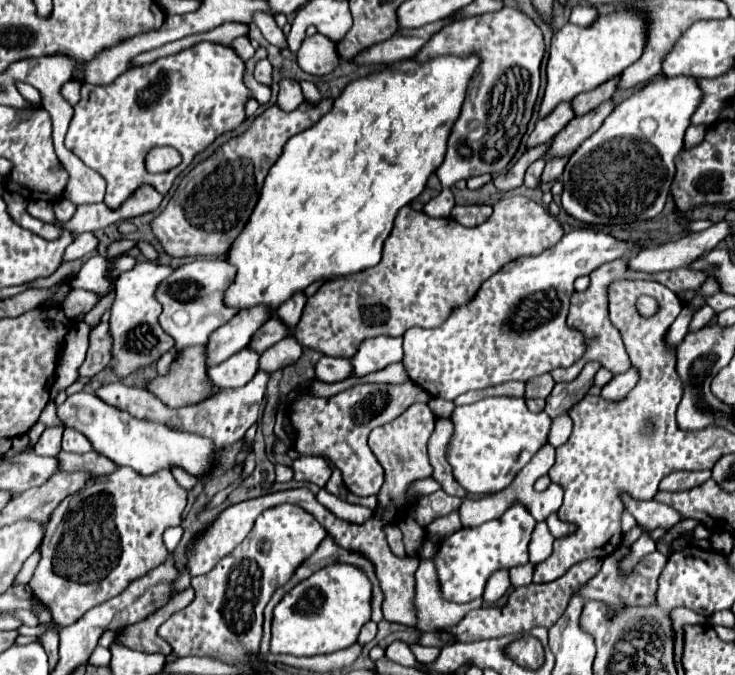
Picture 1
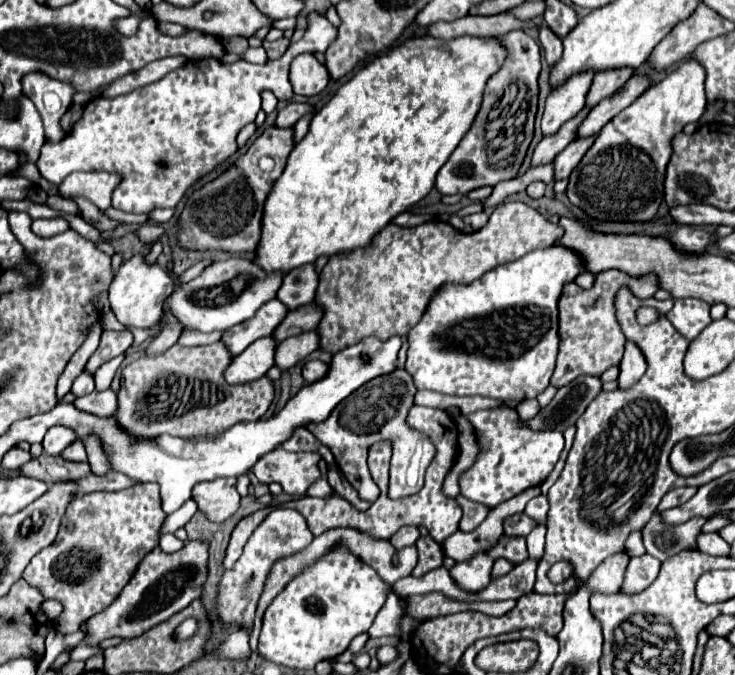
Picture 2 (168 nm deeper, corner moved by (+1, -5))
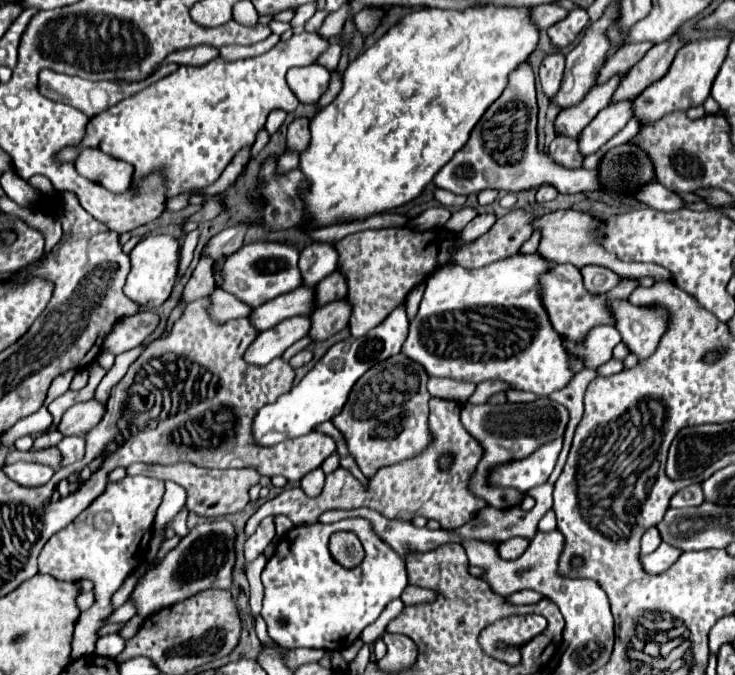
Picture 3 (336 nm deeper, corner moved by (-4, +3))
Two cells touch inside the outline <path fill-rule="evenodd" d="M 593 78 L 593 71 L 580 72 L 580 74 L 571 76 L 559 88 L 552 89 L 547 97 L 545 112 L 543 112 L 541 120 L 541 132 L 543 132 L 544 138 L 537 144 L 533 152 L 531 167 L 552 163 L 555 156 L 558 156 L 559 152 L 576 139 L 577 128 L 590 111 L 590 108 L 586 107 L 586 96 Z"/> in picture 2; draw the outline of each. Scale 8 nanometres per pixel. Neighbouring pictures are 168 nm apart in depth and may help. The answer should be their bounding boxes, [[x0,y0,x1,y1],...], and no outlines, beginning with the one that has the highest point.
[[541,71,594,137],[531,107,590,167]]

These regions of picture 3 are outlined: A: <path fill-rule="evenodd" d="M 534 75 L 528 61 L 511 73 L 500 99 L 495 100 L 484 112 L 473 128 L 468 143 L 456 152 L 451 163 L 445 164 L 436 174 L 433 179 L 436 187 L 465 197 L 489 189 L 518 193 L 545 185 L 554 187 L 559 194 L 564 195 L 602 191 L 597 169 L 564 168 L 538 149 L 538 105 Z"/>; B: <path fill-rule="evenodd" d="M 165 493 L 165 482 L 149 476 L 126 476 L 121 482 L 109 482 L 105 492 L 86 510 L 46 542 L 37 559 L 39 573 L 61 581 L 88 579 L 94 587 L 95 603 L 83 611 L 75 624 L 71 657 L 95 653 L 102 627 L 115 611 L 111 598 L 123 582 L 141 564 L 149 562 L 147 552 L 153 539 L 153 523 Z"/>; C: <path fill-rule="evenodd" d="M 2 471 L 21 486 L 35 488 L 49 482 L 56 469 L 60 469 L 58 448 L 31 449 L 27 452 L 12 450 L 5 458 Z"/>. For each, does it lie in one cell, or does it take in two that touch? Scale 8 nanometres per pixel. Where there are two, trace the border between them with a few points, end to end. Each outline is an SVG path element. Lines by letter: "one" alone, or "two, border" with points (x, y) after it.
A: one
B: one
C: two, border (5, 465), (16, 460), (24, 460), (49, 464), (55, 469)

